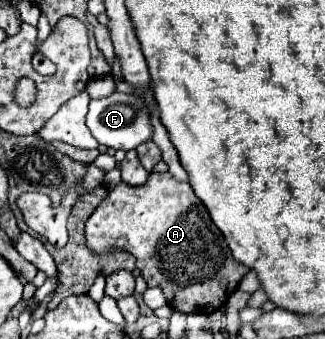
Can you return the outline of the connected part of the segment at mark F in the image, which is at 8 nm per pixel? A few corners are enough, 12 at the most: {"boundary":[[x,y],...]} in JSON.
{"boundary":[[138,95],[90,101],[86,125],[98,143],[136,149],[154,135]]}

